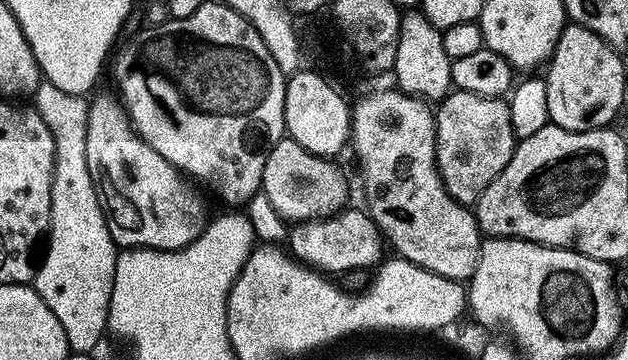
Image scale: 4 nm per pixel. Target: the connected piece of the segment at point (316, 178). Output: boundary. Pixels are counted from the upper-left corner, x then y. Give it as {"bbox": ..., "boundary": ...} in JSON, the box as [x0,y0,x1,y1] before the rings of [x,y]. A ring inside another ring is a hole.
{"bbox":[263,136,349,224],"boundary":[[[288,136],[282,137],[269,151],[263,190],[282,218],[293,224],[300,224],[318,218],[329,218],[332,214],[346,209],[349,182],[345,179],[344,172],[333,162],[336,161],[307,152]]]}

